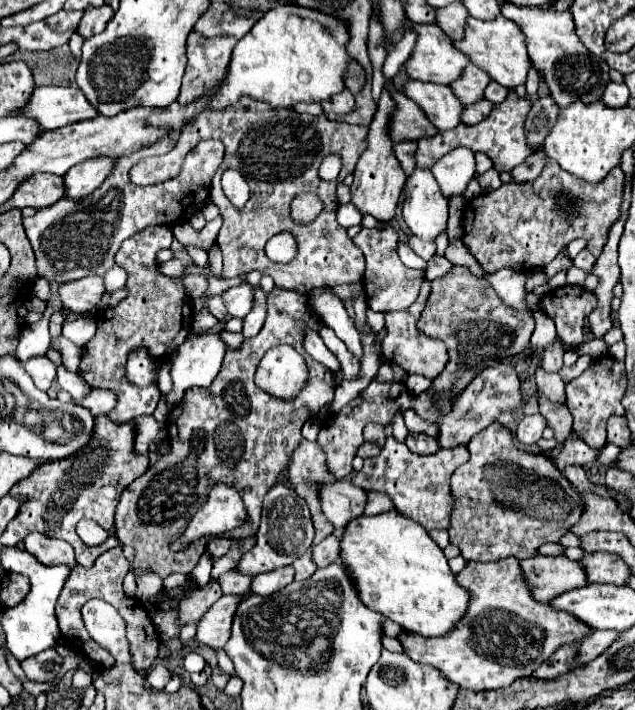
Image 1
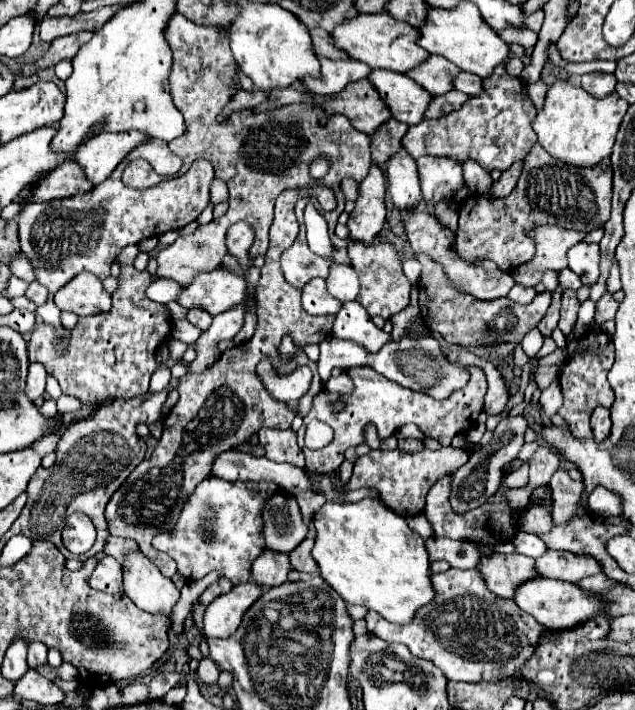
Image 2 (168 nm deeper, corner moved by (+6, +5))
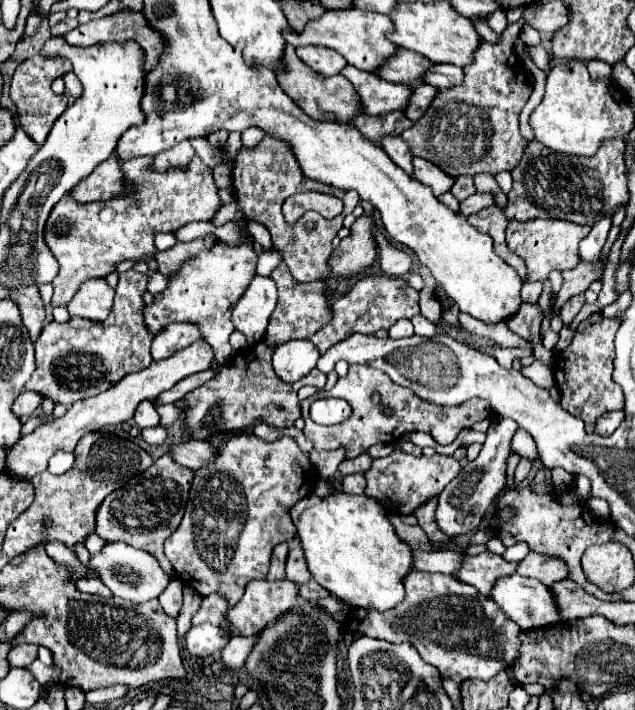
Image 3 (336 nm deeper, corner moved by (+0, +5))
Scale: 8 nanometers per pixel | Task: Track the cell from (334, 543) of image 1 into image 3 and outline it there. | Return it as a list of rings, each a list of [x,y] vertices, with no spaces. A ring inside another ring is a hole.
[[[298,545],[290,547],[290,553],[288,553],[288,561],[286,561],[286,579],[294,581],[296,585],[302,585],[306,581],[312,579],[308,567],[306,567],[306,561],[304,561],[304,553]]]

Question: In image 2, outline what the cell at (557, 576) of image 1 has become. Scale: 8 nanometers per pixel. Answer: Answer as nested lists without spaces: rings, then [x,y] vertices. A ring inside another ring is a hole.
[[[516,553],[484,555],[478,569],[488,583],[488,589],[506,599],[514,597],[514,589],[518,589],[522,581],[530,581],[530,577],[540,577],[534,569],[534,559]]]

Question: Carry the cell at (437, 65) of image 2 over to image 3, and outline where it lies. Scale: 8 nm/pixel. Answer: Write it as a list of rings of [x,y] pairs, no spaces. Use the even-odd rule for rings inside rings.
[[[396,49],[396,53],[380,65],[380,69],[370,73],[380,73],[386,81],[396,81],[404,85],[420,85],[420,77],[432,67],[432,61],[426,57],[420,57],[420,53],[412,53],[408,49]]]

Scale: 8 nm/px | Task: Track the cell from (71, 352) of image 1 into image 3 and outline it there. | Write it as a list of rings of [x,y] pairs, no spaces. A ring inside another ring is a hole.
[[[196,155],[186,167],[174,167],[164,173],[156,173],[150,169],[152,157],[136,157],[132,161],[126,161],[124,173],[128,183],[134,181],[136,191],[128,197],[118,197],[110,201],[98,201],[98,203],[76,203],[72,195],[64,195],[58,205],[52,209],[48,221],[46,221],[46,245],[54,253],[56,261],[60,263],[60,273],[52,281],[54,285],[54,297],[52,297],[52,307],[58,305],[68,305],[70,299],[76,295],[80,285],[88,279],[96,277],[106,277],[108,273],[116,271],[116,265],[122,261],[140,261],[146,257],[154,257],[156,247],[154,247],[154,235],[160,231],[176,231],[186,223],[192,221],[210,221],[220,205],[220,197],[216,191],[216,183],[212,179],[212,169],[206,167]]]

